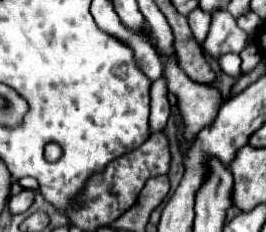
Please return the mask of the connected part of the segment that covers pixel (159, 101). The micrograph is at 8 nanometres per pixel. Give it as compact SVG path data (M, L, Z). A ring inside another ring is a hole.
M165 77L157 79L151 85L151 117L149 117L149 131L157 133L165 127L169 119L169 103L167 103L167 85Z

